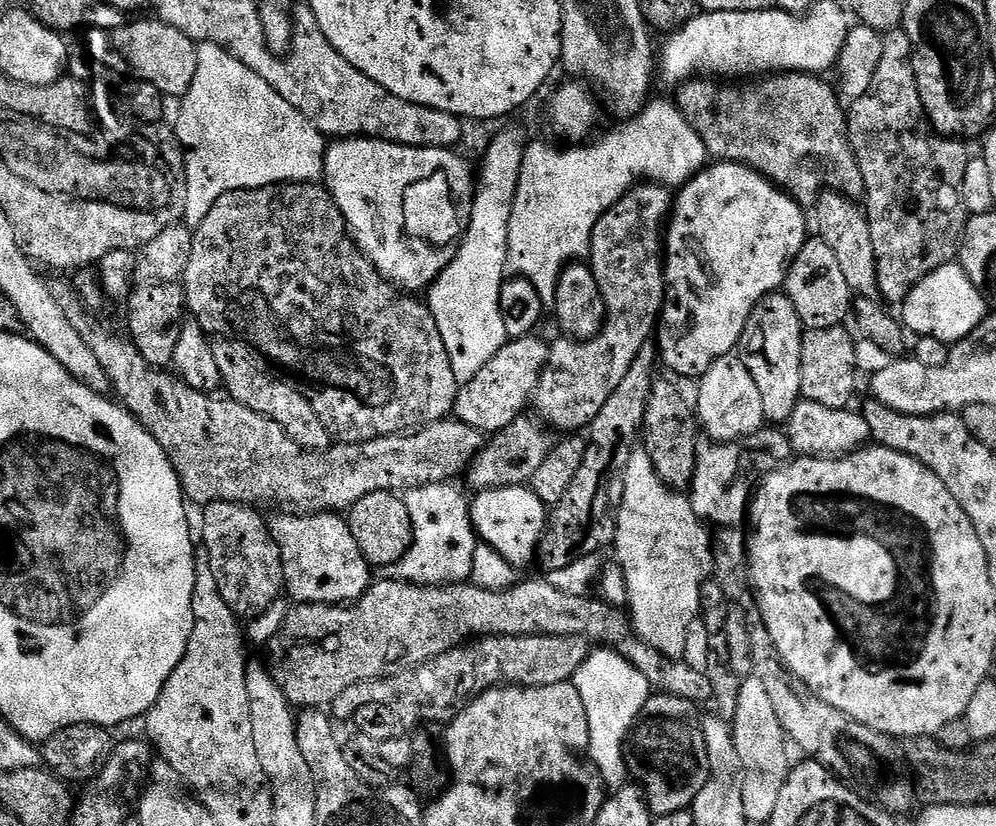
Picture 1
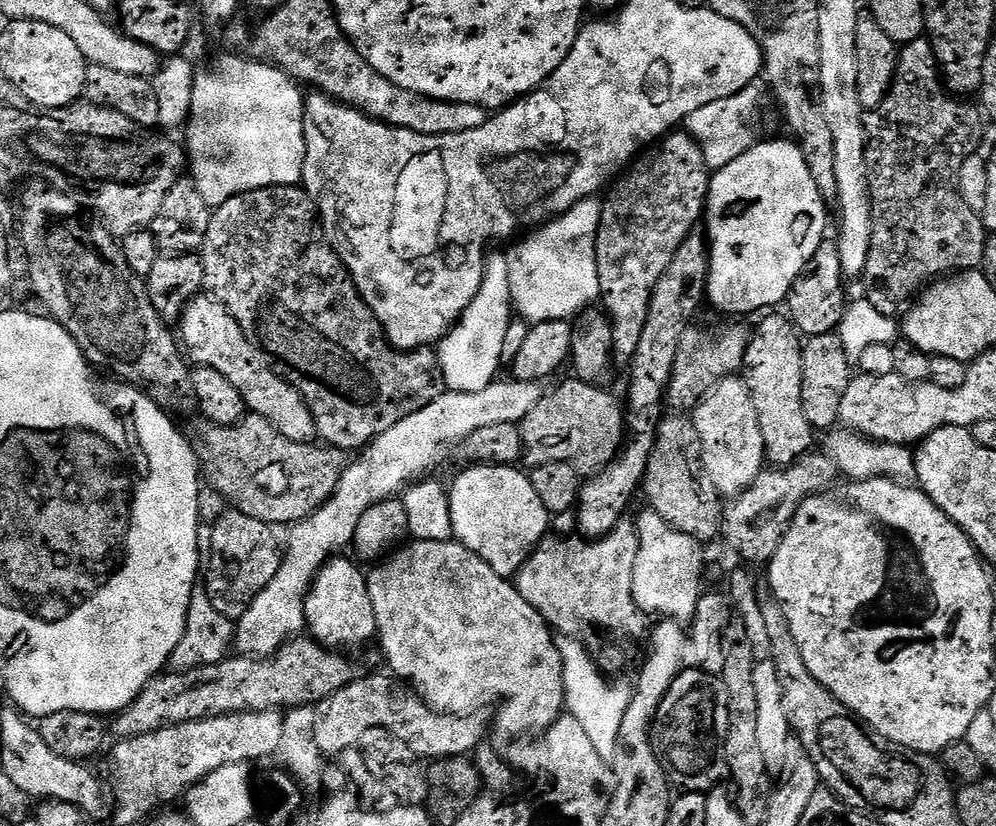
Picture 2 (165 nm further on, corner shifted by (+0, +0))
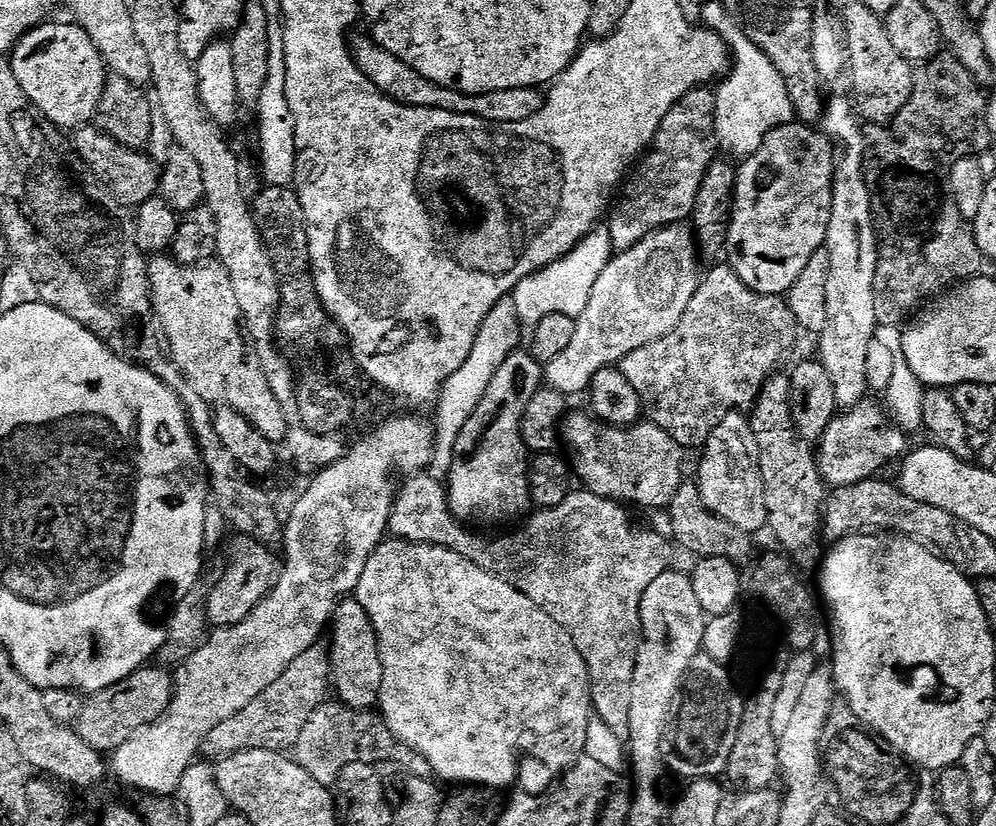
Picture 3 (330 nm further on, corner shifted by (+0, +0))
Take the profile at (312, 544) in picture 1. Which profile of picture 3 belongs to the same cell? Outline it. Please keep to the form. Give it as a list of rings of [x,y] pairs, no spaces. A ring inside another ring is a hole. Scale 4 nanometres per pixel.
[[[354,598],[340,601],[334,619],[330,624],[330,651],[332,653],[331,687],[337,692],[339,703],[348,708],[372,710],[377,707],[382,686],[382,662],[380,647],[374,626]]]

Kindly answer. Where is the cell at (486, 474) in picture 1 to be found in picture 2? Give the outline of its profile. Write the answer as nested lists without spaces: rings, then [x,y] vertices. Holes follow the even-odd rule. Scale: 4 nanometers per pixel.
[[[569,378],[557,392],[541,395],[538,406],[526,414],[518,427],[522,446],[524,447],[523,463],[529,469],[546,466],[550,462],[566,462],[572,464],[581,474],[595,474],[607,468],[624,447],[626,439],[626,408],[608,392],[603,392],[603,387],[587,384],[575,378]]]

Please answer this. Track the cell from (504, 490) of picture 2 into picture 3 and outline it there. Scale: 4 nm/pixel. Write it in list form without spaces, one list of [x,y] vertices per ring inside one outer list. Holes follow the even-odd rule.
[[[531,351],[512,352],[510,358],[506,358],[506,362],[502,362],[502,366],[498,366],[494,378],[490,378],[490,386],[486,386],[486,394],[482,394],[482,402],[478,402],[478,406],[474,410],[474,414],[470,414],[466,426],[462,426],[462,434],[458,434],[458,442],[454,442],[454,454],[452,455],[452,465],[448,471],[446,491],[448,504],[452,508],[453,514],[465,525],[504,524],[507,520],[516,519],[519,521],[529,511],[530,453],[520,436],[520,427],[522,426],[522,414],[526,414],[526,406],[530,406],[530,398],[534,398],[534,394],[542,387],[545,380],[545,369],[532,357]]]

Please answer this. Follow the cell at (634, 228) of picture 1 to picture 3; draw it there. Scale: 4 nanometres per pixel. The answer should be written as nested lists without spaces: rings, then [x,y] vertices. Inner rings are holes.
[[[701,86],[682,94],[682,98],[670,106],[670,114],[662,118],[650,151],[635,165],[618,199],[611,205],[606,227],[613,253],[638,246],[642,238],[659,228],[684,224],[694,210],[698,186],[702,186],[702,178],[706,178],[706,170],[710,170],[717,156],[716,93],[711,87]]]

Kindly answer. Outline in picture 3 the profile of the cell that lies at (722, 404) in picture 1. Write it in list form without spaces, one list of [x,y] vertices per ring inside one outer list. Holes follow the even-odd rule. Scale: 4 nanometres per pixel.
[[[741,411],[731,412],[710,434],[702,455],[698,487],[704,505],[718,518],[730,522],[730,526],[738,526],[738,530],[756,534],[760,527],[763,529],[768,523],[768,515],[758,462],[758,442],[754,438],[751,419]]]

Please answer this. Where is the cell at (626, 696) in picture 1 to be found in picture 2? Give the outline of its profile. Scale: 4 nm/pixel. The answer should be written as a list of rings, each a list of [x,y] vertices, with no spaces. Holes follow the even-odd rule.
[[[556,636],[556,645],[564,662],[566,708],[571,716],[578,718],[578,722],[582,722],[594,750],[598,750],[598,754],[602,754],[604,760],[611,762],[616,758],[618,730],[622,727],[626,706],[630,706],[632,701],[633,689],[629,685],[627,688],[624,684],[611,684],[607,680],[609,677],[602,671],[601,665],[594,659],[593,653],[591,656],[579,644],[580,642],[579,639],[570,636]]]

